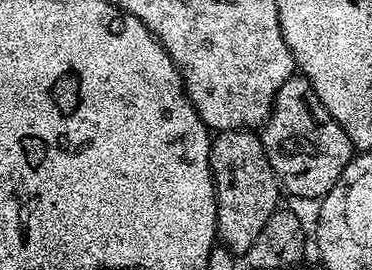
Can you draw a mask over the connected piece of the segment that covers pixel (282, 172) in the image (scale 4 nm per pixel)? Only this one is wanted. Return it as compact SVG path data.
M301 75L281 83L271 113L261 126L265 155L282 188L295 197L323 198L341 179L341 171L351 161L353 146L341 123L317 99L311 84Z

